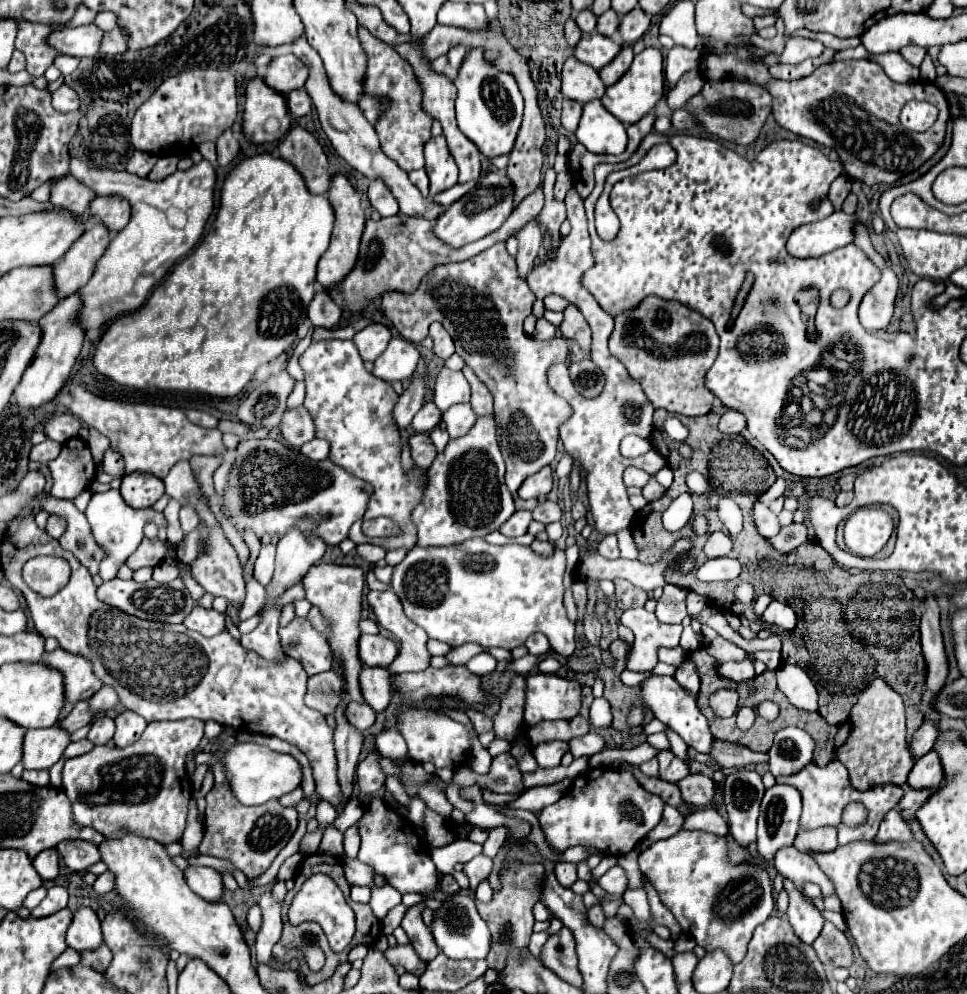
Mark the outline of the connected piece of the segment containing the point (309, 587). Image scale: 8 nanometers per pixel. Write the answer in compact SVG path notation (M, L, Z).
M316 563L308 569L308 573L300 581L306 591L306 599L318 607L326 621L332 625L332 635L330 635L330 645L342 657L342 673L346 673L346 685L350 689L350 697L354 701L362 701L362 693L358 693L358 669L362 669L362 663L358 661L358 653L354 649L360 629L360 611L362 611L362 587L364 587L364 571L358 567L348 567L348 565L334 565L334 563Z

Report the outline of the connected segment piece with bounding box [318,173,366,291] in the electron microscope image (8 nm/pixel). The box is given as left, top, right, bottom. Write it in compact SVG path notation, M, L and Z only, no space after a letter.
M336 173L330 181L330 189L328 189L328 201L334 209L336 221L334 221L334 231L332 231L332 239L330 239L330 247L326 249L326 253L320 257L318 261L318 283L332 291L334 285L338 281L342 281L346 277L346 273L354 267L354 261L358 257L358 241L362 237L362 229L364 229L364 221L366 221L366 213L360 205L360 195L356 193L356 189L350 185L350 181L342 175Z

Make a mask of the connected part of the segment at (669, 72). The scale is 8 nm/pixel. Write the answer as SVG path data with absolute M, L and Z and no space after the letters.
M674 47L668 51L666 57L666 81L668 85L674 85L686 71L696 69L700 63L700 51L686 49L686 47Z

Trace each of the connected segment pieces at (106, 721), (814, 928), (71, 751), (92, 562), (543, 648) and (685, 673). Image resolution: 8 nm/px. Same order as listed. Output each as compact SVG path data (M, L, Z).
M100 715L92 723L88 739L94 745L106 745L112 739L112 735L114 735L114 721L110 717L106 717L106 715Z
M784 879L784 887L790 895L790 905L788 905L788 911L786 911L786 917L794 929L794 933L806 943L806 945L812 945L812 941L820 935L822 931L822 925L824 925L824 917L820 915L820 911L806 903L802 899L802 895L794 889L792 881Z
M82 739L82 741L70 743L70 745L66 747L66 751L64 751L64 757L66 757L66 759L78 757L78 755L84 755L84 753L88 753L88 751L92 751L92 749L94 749L94 745L90 745L88 739Z
M44 495L40 499L40 507L44 511L48 511L50 515L60 515L66 519L68 529L66 533L60 537L60 545L74 553L74 557L92 573L98 573L98 563L102 559L102 549L98 549L88 521L84 517L84 513L80 513L72 501L64 501L64 499L56 499L52 495Z
M534 633L534 635L530 635L530 637L526 639L524 645L528 647L528 651L530 651L532 655L544 655L544 653L550 649L550 643L546 641L546 637L544 637L542 633Z
M686 659L678 669L676 669L676 681L688 691L688 693L698 693L698 685L700 685L700 677L696 671L696 665Z

